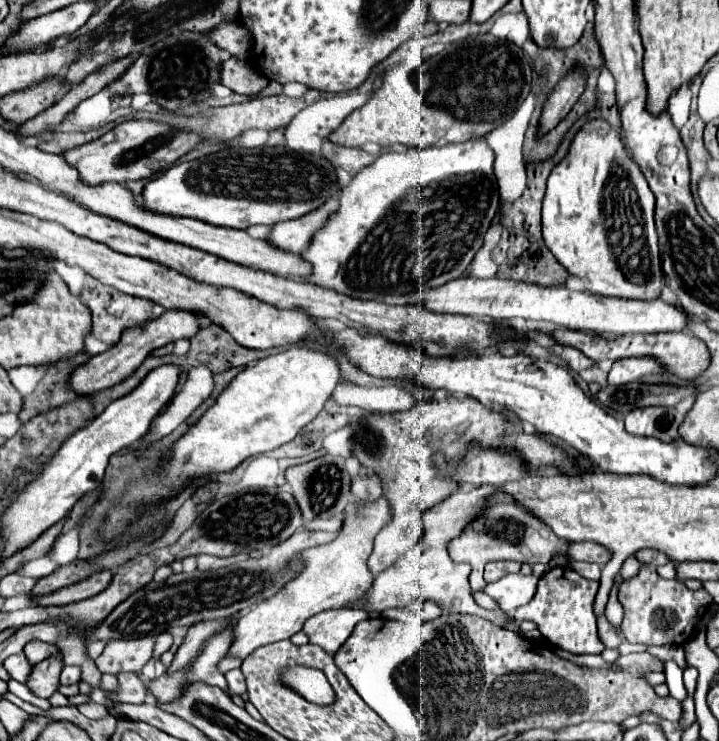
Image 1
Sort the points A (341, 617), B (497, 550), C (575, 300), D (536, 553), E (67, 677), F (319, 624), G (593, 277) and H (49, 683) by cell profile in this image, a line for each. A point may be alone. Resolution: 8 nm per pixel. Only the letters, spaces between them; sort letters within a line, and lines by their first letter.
A F
B D
C
E
G
H

